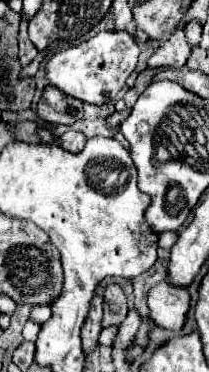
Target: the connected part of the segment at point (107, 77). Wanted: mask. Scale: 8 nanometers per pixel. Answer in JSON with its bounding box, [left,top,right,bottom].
[46,31,140,105]

